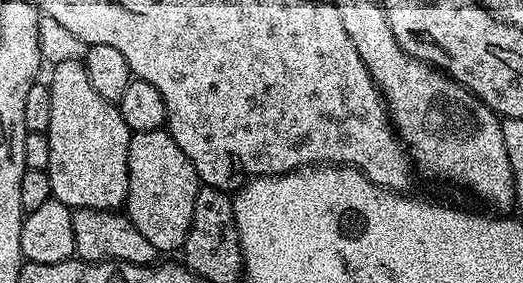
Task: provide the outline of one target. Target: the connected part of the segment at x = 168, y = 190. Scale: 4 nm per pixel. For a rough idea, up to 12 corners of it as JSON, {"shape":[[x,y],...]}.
{"shape":[[167,130],[128,146],[128,220],[183,248],[202,184]]}

